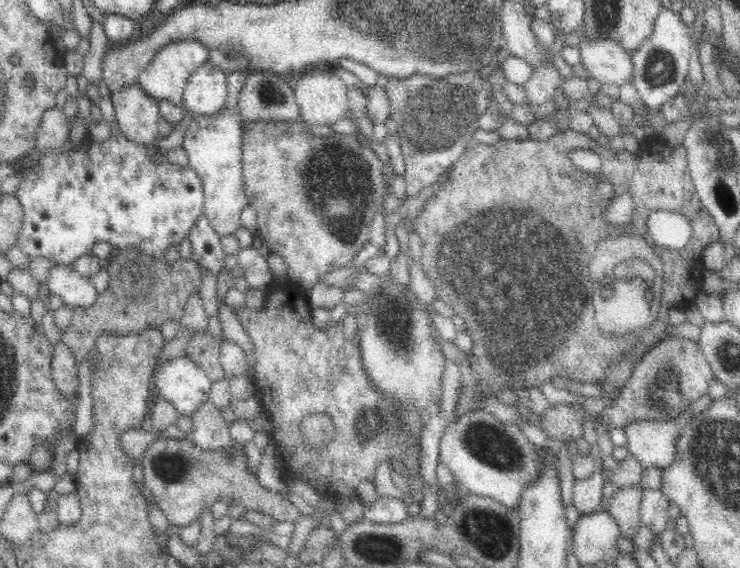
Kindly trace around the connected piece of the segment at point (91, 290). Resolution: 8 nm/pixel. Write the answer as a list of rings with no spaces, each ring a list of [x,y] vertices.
[[[54,267],[46,281],[46,294],[55,294],[72,310],[91,308],[98,293],[90,279],[84,279],[73,269]]]

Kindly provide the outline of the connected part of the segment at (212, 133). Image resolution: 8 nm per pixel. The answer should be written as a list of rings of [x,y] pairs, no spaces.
[[[236,71],[228,75],[228,96],[223,107],[215,112],[214,115],[194,116],[185,132],[182,147],[187,154],[187,162],[199,176],[201,182],[201,191],[203,192],[203,214],[208,225],[212,227],[214,233],[221,240],[228,236],[235,236],[236,232],[241,229],[241,217],[246,206],[249,206],[248,197],[246,196],[246,187],[244,187],[243,175],[243,126],[244,119],[238,108],[238,100],[241,89],[248,76],[254,72]]]

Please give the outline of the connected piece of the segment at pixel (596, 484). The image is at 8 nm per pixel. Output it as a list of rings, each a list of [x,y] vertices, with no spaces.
[[[596,469],[592,476],[575,480],[572,505],[578,507],[582,517],[588,516],[603,508],[607,493],[607,482],[602,472]]]

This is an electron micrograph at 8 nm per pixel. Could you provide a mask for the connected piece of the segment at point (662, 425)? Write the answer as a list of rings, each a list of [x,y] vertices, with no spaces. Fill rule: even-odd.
[[[708,393],[699,396],[686,411],[682,412],[676,420],[672,421],[664,419],[634,419],[627,422],[627,425],[623,426],[623,431],[626,437],[625,448],[628,451],[628,455],[633,456],[644,468],[650,466],[660,468],[670,464],[675,454],[675,440],[679,435],[679,430],[685,427],[684,423],[688,422],[688,419],[695,415],[695,412],[703,411],[706,406],[710,406],[712,401],[713,398]]]

